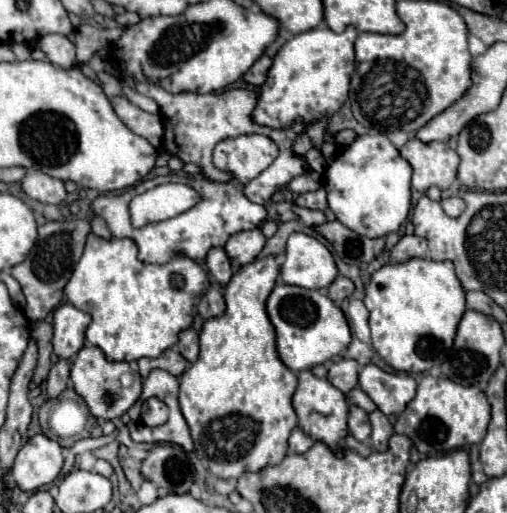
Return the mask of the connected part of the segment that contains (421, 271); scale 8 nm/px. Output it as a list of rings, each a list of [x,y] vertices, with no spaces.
[[[409,258],[401,264],[381,266],[371,274],[363,302],[369,310],[373,348],[397,372],[427,372],[433,366],[439,366],[453,346],[457,324],[465,312],[465,292],[451,262],[431,262],[427,258]]]

